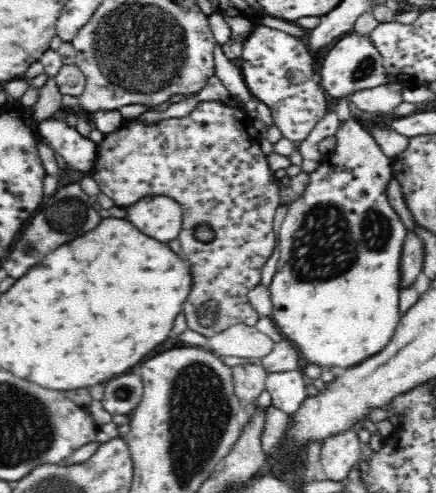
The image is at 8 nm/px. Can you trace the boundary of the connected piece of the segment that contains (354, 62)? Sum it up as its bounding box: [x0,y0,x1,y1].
[319,32,391,101]

